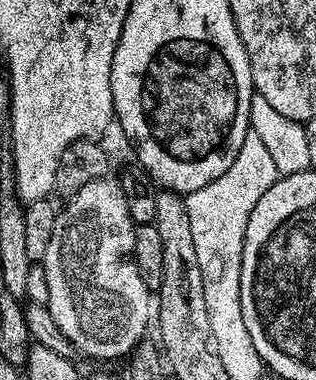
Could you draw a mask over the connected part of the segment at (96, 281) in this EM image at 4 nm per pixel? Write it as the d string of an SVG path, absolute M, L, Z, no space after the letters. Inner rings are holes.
M96 178L84 186L75 196L69 197L65 201L66 209L61 209L56 218L56 230L52 230L52 239L48 242L48 250L41 258L41 266L46 271L48 278L48 302L46 307L49 308L52 318L56 318L56 326L64 330L68 342L74 344L79 353L83 352L86 356L95 356L98 360L114 360L117 356L123 358L129 357L131 352L146 335L146 327L152 324L152 290L144 286L144 278L140 278L140 270L134 261L134 230L136 223L129 216L128 199L124 196L124 190L121 189L119 181L112 178Z

